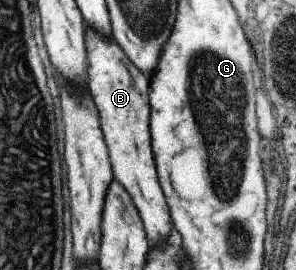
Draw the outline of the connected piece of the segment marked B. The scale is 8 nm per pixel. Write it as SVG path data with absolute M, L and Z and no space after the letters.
M85 25L83 42L87 54L86 88L99 116L99 126L107 148L112 178L115 178L121 184L121 188L129 194L141 218L148 244L150 246L163 244L169 236L171 220L157 180L150 145L148 78L133 66L133 62L123 54L123 50L110 36L101 36Z

